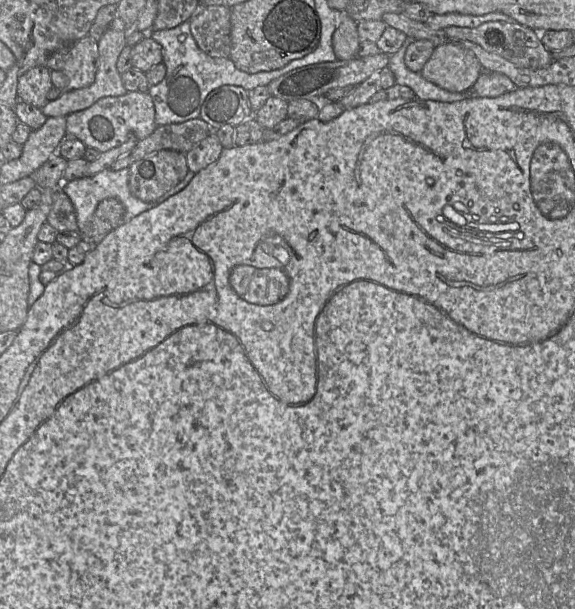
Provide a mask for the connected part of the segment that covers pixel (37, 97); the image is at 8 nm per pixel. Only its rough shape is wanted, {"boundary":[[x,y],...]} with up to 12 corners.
{"boundary":[[46,66],[18,80],[18,99],[39,109],[53,87]]}

